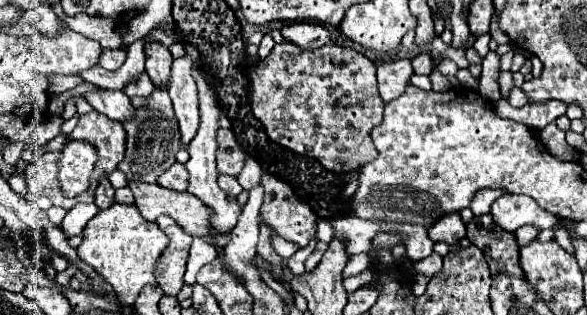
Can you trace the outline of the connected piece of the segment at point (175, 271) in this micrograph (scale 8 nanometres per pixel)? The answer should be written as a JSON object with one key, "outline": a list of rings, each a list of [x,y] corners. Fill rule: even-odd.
{"outline":[[[159,216],[157,226],[169,236],[169,246],[163,250],[161,260],[157,264],[157,282],[165,294],[177,296],[177,292],[183,286],[185,262],[187,262],[193,238],[185,234],[179,228],[179,224],[169,216]]]}

